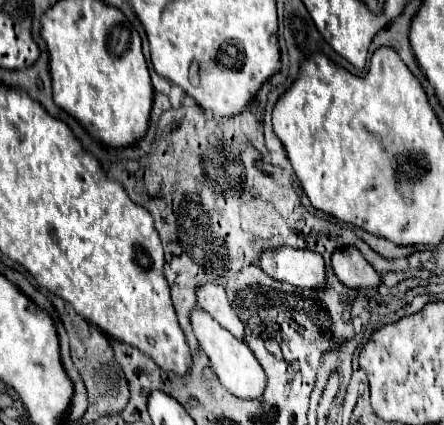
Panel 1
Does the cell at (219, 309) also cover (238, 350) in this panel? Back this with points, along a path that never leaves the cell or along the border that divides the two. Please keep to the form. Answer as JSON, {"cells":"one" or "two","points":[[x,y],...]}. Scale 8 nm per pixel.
{"cells":"two","points":[[199,307],[206,311],[206,313],[209,313],[222,327],[228,329],[234,337],[237,337],[239,340],[245,340]]}

